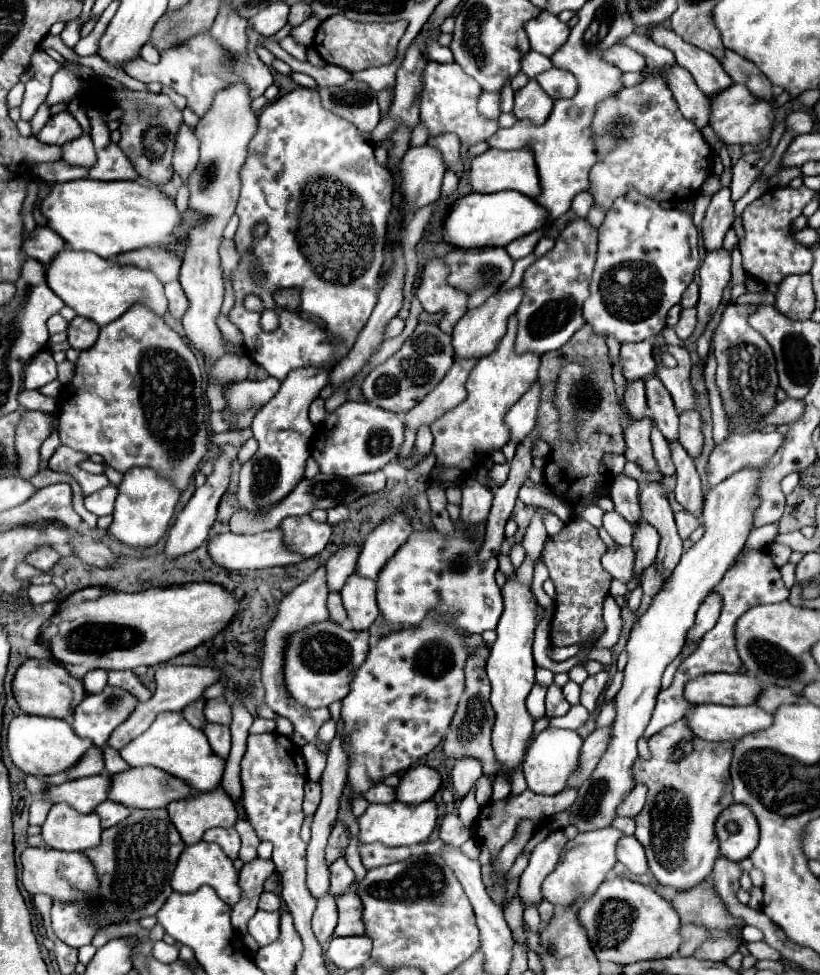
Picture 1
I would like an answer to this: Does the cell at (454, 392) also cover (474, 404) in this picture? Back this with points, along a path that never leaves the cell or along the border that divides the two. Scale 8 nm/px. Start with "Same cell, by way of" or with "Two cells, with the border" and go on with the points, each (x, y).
Two cells, with the border (430, 427), (440, 416), (446, 414), (449, 409), (461, 404), (467, 398), (465, 385), (469, 373), (477, 364), (477, 361)

